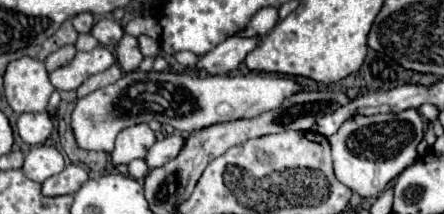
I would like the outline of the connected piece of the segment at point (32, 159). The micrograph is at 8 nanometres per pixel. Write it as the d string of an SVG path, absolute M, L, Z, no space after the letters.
M34 146L24 160L24 174L34 182L44 182L46 178L64 170L64 158L54 146Z

